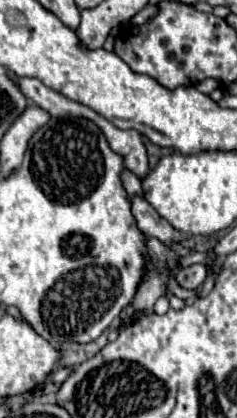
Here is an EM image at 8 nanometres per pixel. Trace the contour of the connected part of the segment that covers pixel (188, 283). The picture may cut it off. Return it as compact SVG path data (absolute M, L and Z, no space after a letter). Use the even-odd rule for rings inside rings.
M190 265L186 269L180 269L176 275L176 281L186 289L198 289L206 279L206 267L204 265Z

